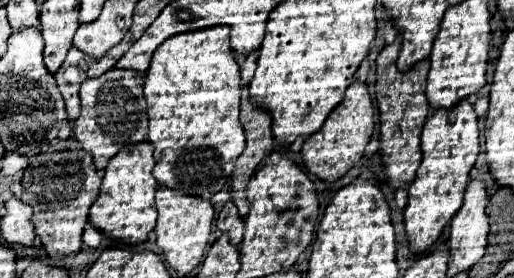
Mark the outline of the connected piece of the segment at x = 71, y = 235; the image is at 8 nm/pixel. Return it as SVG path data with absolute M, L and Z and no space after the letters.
M80 148L52 152L52 154L38 154L38 156L30 158L30 166L24 170L24 178L22 178L22 186L24 186L22 202L30 204L34 208L34 216L32 216L34 232L40 236L42 246L48 256L52 256L52 258L54 256L74 256L82 250L82 232L88 222L88 210L90 210L92 202L96 200L96 194L100 194L100 182L102 182L102 176L92 166L92 156L84 154L84 150L80 150Z

